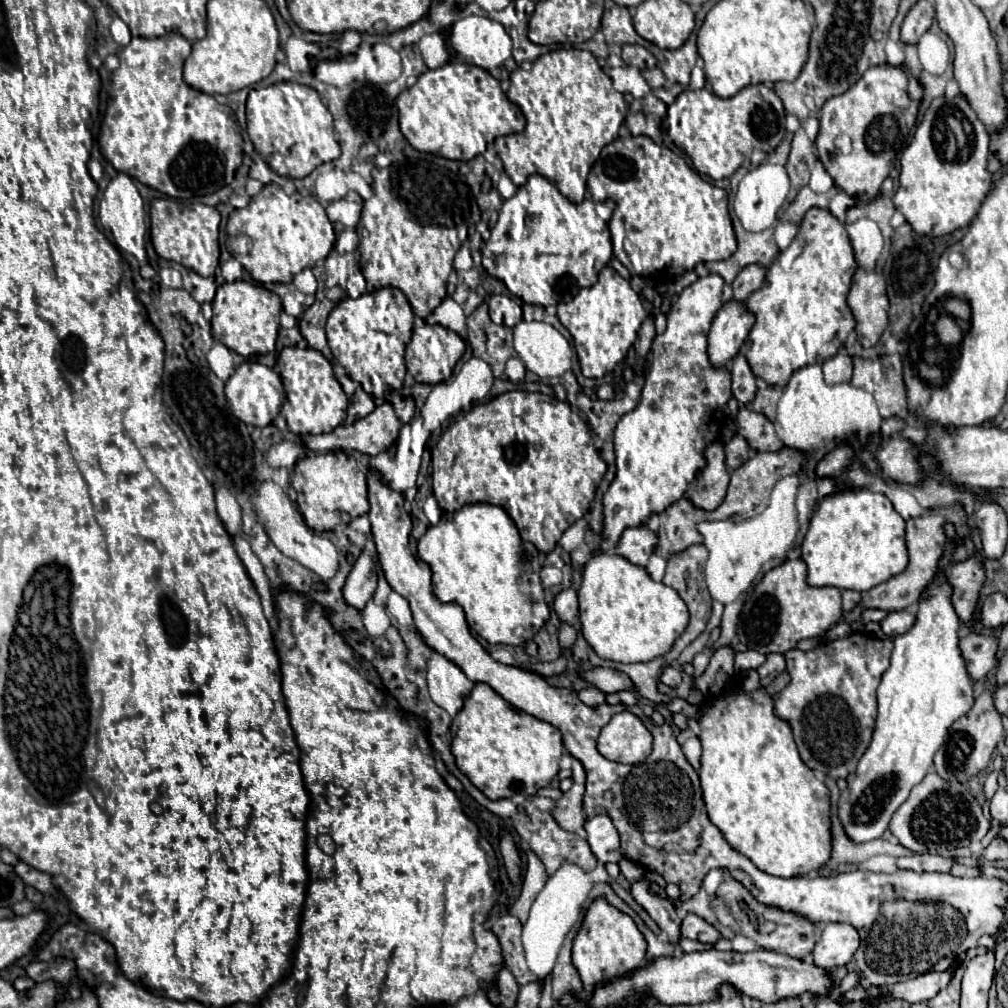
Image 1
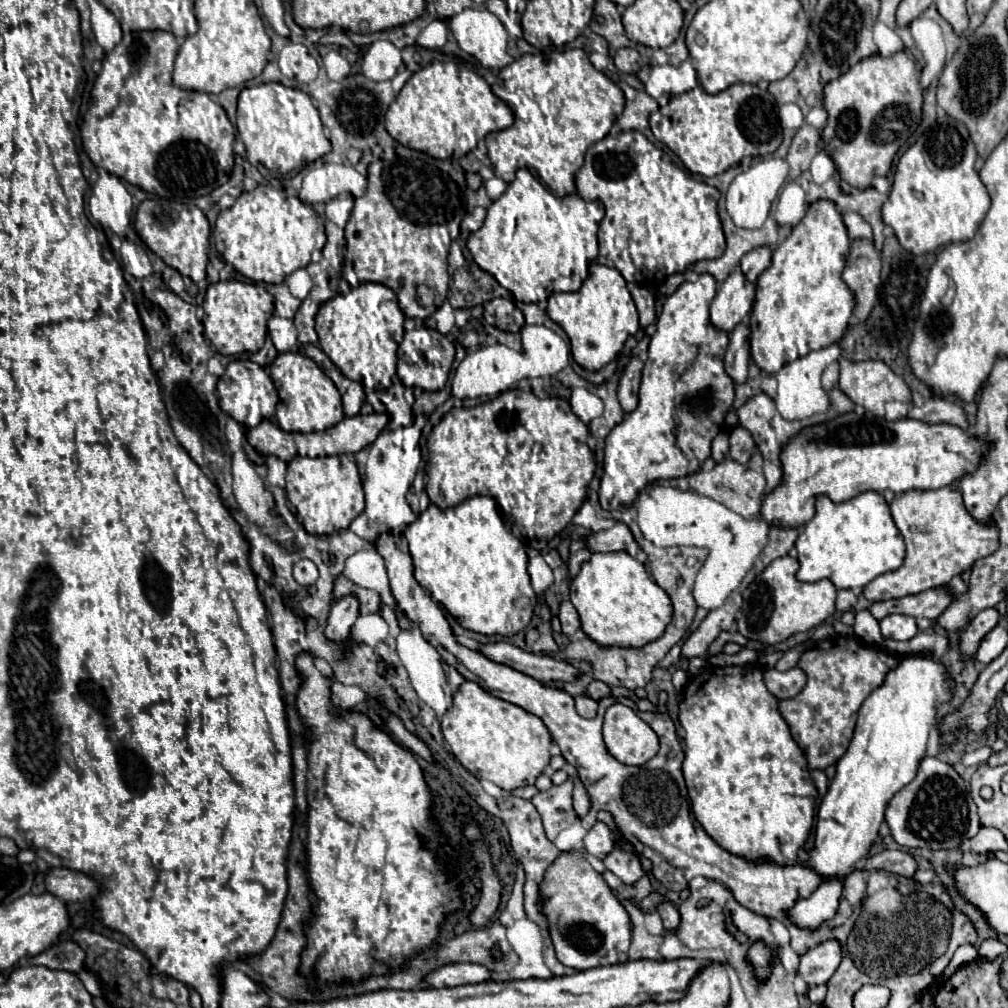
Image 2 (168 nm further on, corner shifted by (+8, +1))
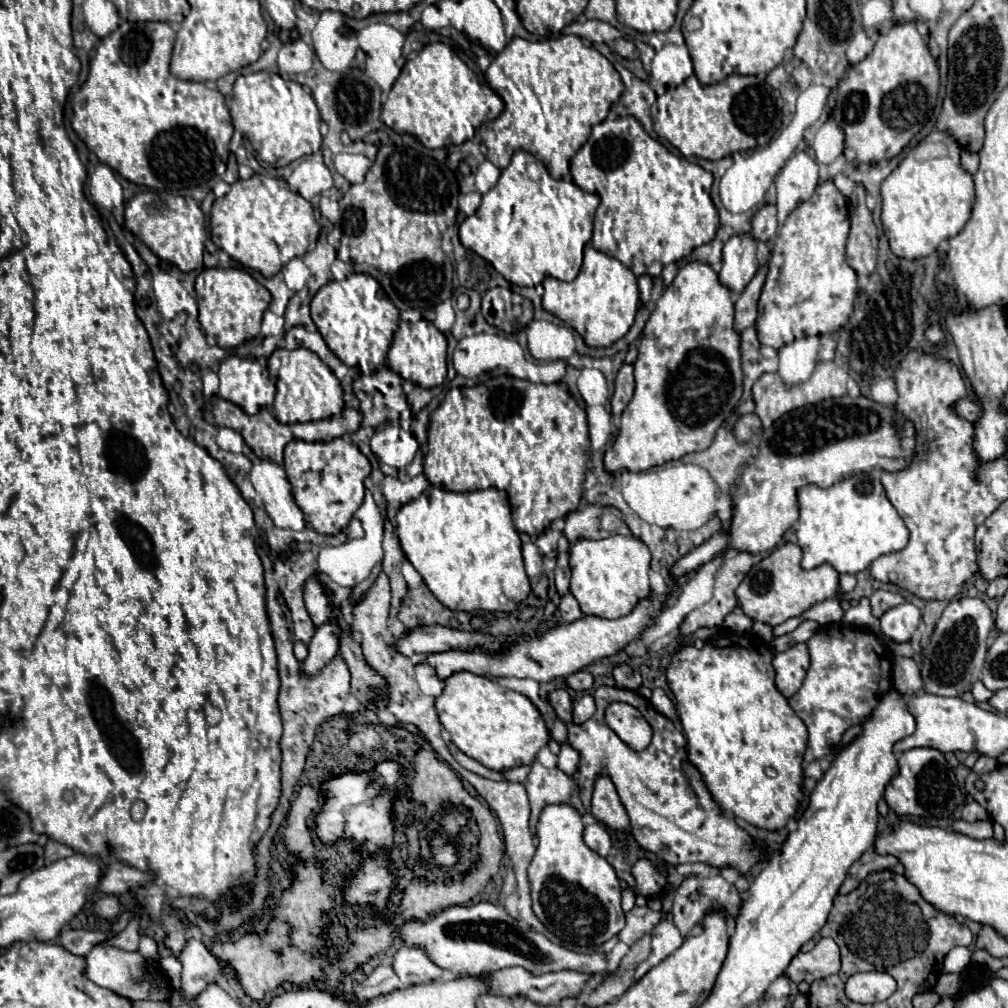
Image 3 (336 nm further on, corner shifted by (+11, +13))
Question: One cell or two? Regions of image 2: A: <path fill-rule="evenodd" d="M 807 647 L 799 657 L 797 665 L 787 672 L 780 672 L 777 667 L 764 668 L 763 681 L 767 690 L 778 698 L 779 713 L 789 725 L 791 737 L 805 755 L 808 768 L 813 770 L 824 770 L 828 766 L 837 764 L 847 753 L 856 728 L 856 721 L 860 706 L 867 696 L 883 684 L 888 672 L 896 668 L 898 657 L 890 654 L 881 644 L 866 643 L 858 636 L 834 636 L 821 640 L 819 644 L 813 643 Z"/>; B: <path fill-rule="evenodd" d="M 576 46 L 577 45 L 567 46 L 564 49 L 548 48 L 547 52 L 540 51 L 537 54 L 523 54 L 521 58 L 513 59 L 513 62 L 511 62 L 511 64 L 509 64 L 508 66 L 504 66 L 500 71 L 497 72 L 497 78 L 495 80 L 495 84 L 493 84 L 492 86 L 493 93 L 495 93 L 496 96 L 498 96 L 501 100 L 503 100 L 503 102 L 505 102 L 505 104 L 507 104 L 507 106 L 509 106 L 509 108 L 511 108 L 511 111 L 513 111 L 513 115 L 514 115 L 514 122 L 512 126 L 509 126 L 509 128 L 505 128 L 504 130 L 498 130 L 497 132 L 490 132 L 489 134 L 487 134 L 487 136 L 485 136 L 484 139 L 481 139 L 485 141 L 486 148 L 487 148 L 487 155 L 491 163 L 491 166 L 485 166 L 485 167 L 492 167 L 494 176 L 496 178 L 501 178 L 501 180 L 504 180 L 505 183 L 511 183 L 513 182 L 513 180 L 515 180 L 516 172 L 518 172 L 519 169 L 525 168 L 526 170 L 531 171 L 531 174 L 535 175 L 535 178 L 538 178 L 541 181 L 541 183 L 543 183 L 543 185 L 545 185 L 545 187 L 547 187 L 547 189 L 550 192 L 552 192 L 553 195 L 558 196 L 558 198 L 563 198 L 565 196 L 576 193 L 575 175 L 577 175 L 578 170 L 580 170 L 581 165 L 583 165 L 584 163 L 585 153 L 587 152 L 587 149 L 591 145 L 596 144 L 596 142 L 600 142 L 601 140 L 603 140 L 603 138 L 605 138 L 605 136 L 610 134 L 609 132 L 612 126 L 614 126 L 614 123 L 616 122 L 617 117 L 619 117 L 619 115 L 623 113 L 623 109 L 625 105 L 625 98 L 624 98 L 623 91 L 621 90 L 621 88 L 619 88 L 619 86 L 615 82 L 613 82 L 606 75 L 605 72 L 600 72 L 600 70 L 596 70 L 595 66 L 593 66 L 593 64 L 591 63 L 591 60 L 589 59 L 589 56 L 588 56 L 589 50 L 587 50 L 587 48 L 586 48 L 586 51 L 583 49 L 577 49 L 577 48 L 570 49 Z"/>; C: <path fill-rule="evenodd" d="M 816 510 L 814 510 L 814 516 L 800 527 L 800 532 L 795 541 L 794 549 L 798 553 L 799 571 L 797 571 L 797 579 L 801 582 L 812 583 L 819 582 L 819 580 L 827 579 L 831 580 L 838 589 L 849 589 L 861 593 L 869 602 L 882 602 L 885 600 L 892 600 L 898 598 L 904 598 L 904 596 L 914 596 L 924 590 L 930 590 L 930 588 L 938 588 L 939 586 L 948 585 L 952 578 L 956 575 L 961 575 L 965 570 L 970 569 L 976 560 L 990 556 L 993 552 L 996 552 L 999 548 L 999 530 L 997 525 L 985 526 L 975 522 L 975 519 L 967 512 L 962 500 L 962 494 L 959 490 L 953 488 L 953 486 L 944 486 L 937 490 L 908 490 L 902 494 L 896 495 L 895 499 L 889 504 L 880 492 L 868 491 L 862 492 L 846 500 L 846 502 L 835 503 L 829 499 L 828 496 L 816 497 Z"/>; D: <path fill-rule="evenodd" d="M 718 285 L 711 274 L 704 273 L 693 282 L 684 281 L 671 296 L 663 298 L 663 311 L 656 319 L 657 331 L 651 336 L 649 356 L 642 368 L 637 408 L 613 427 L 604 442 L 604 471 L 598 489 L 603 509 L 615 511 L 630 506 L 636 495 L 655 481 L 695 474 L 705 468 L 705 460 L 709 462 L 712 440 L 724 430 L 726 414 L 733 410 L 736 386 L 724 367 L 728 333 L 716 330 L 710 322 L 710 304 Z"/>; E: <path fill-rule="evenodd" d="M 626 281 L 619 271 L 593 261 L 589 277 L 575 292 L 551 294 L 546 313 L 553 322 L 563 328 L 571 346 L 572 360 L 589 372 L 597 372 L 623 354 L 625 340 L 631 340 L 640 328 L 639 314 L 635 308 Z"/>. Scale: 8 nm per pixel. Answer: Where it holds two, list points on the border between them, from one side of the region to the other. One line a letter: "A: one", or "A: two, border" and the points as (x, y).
A: two, border (795, 667), (798, 667), (804, 673), (806, 677), (804, 685), (792, 697), (778, 700)
B: one
C: two, border (890, 504), (891, 517), (905, 545), (902, 564), (877, 575), (860, 592)
D: one
E: one

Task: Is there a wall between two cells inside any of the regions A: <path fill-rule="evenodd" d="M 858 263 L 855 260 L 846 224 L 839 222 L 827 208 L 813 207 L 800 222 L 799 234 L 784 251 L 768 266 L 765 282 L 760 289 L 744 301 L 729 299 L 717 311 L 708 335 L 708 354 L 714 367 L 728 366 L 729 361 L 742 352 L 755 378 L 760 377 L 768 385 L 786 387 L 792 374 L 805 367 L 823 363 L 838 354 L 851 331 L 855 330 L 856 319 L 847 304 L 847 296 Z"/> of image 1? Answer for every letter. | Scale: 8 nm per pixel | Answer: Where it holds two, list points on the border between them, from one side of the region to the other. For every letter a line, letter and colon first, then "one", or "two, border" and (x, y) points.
A: two, border (746, 302), (747, 308), (754, 315), (754, 322), (739, 348), (740, 351)

